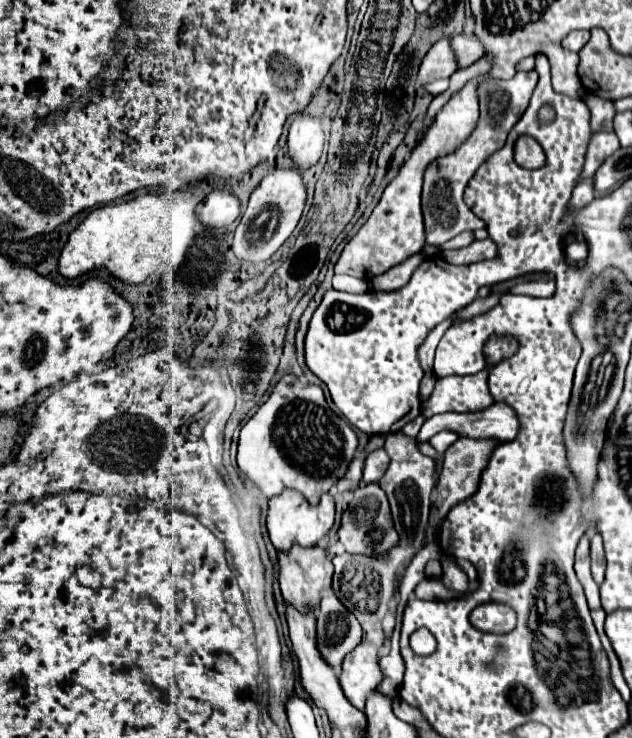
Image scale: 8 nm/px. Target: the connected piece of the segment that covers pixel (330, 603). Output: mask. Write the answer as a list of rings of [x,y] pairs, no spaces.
[[[330,593],[320,603],[318,613],[318,649],[328,665],[342,665],[344,657],[360,643],[362,627],[358,619]]]

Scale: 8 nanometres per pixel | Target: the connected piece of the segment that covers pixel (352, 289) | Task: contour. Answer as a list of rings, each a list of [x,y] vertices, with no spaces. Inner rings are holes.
[[[334,275],[334,289],[348,291],[348,293],[364,293],[368,291],[368,281],[350,275]]]

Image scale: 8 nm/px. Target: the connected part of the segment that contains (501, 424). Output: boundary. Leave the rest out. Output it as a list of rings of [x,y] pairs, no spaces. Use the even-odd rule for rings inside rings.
[[[494,403],[478,413],[442,413],[426,419],[416,441],[430,441],[436,433],[450,429],[460,437],[512,441],[520,431],[516,411],[506,403]]]

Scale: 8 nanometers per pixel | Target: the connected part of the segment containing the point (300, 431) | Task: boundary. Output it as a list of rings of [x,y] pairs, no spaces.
[[[284,375],[272,389],[272,395],[256,415],[242,427],[238,441],[238,467],[240,471],[260,489],[266,499],[280,495],[286,489],[300,491],[310,505],[318,505],[322,493],[330,491],[332,485],[344,477],[348,465],[354,459],[354,451],[358,447],[358,437],[354,429],[346,423],[346,419],[338,417],[326,403],[324,393],[318,385],[310,385],[294,375]]]

